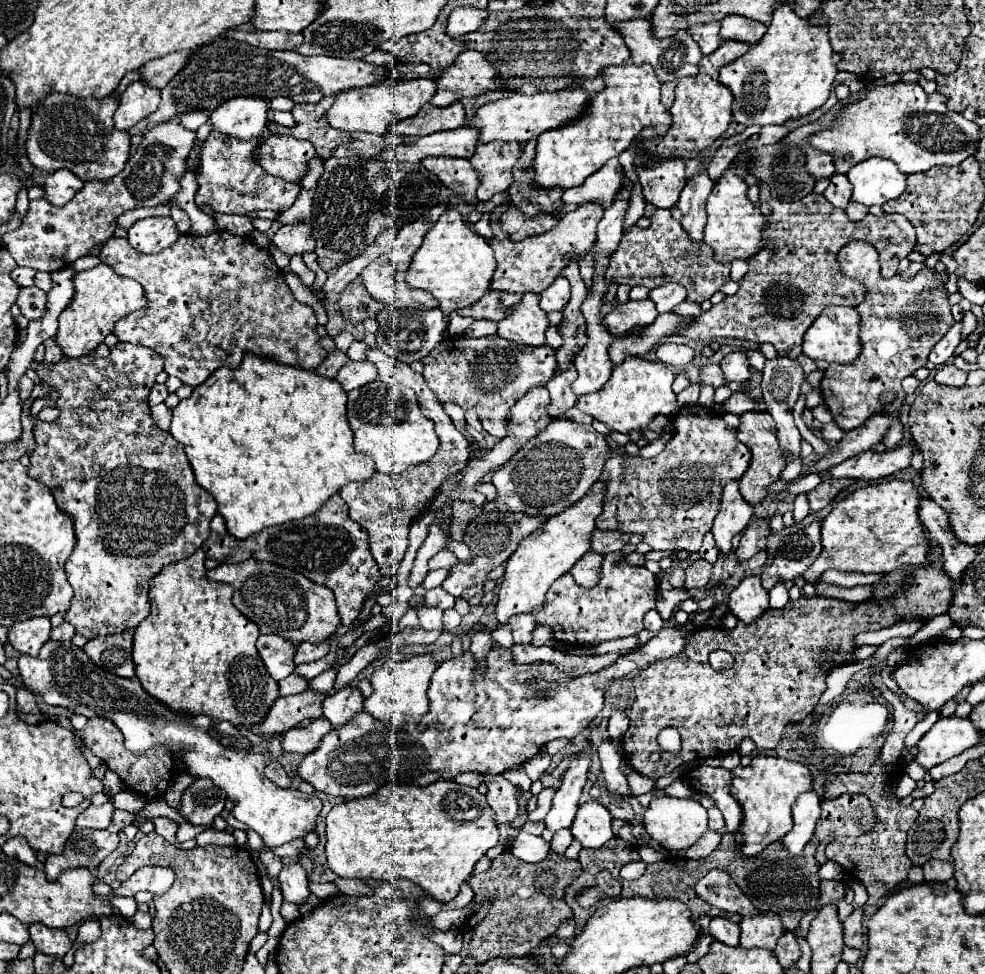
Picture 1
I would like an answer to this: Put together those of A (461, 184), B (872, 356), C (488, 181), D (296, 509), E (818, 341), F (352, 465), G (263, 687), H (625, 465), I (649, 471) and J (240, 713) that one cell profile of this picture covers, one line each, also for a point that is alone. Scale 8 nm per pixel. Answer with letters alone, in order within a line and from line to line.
A
B
C
D F
E
G J
H I

